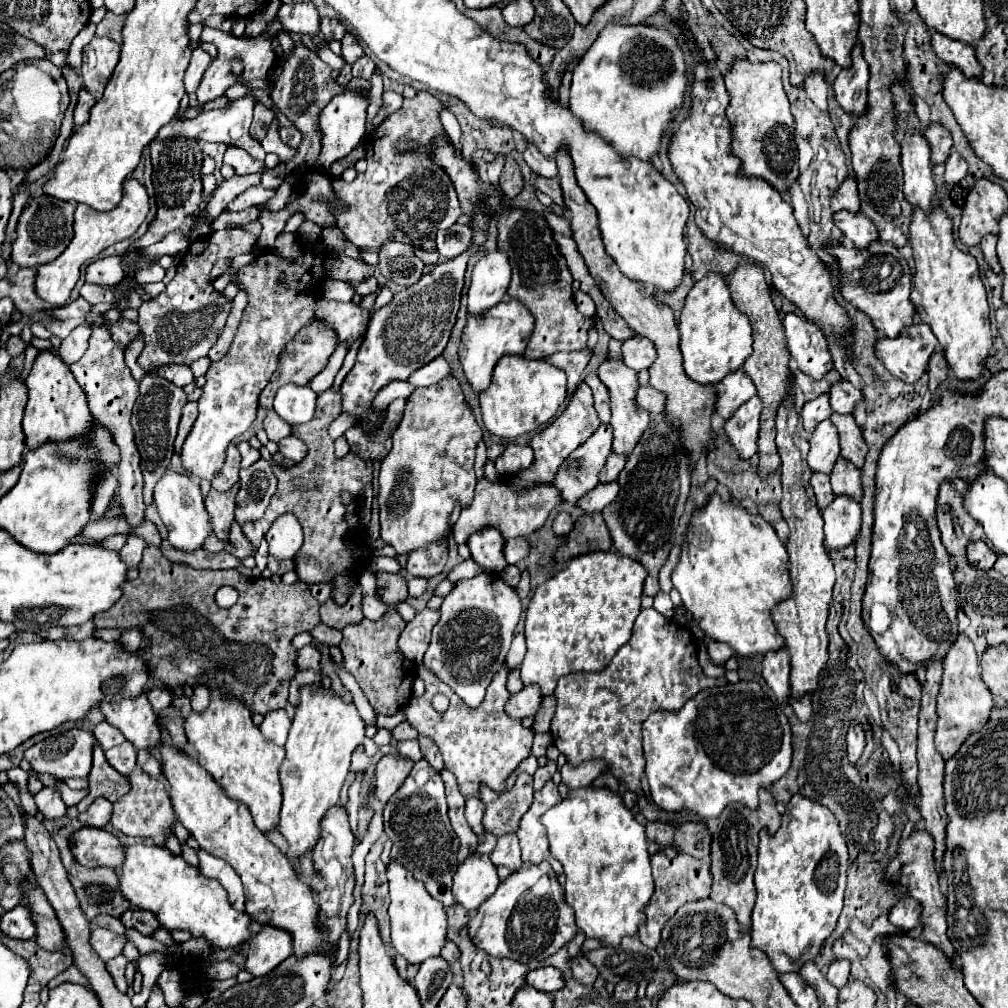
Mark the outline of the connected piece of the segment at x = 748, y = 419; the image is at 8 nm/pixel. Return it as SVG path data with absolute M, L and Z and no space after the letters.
M753 396L749 402L743 404L727 422L725 434L731 446L735 446L741 460L751 460L757 454L757 438L759 438L759 414L761 414L761 400Z

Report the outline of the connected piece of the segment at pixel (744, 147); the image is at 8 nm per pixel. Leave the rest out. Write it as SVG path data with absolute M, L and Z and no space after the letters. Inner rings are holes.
M737 60L731 72L725 76L725 86L731 98L727 118L731 122L731 154L741 160L741 176L763 178L777 192L787 192L797 182L797 144L795 124L789 112L789 100L781 84L781 66L775 62L751 64L749 60Z

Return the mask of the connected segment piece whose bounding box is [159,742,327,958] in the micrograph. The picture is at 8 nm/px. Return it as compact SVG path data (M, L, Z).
M167 742L159 744L159 752L161 752L161 770L169 784L169 798L173 802L173 810L175 810L179 822L189 830L189 834L199 842L199 846L205 852L213 854L215 858L225 860L237 872L237 876L241 878L243 888L245 888L247 914L253 916L263 926L271 924L271 926L291 932L293 948L299 958L303 958L315 950L327 950L327 932L317 924L315 894L311 892L307 882L301 882L301 876L297 874L297 870L291 868L289 860L281 854L281 850L275 844L271 844L267 840L267 836L253 824L253 818L251 818L251 812L247 810L247 806L239 804L237 800L227 798L225 792L219 788L219 784L215 784L215 780L211 780L211 776L207 776L207 772L203 772L203 768L199 768L197 760L193 760L187 752L177 750L175 746L169 746Z

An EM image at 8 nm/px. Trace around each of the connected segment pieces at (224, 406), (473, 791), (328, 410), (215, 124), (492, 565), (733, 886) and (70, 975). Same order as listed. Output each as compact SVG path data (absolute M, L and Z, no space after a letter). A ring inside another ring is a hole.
M301 240L299 246L305 254L295 260L281 258L267 250L259 254L253 264L239 268L231 278L233 282L237 282L239 290L247 292L249 300L229 352L221 360L211 362L205 376L207 382L203 386L201 398L197 400L199 416L181 450L183 468L189 474L213 480L213 476L221 470L225 462L225 448L229 446L229 442L249 430L255 420L257 396L277 372L279 352L283 352L285 344L291 342L291 338L295 338L301 328L313 324L315 320L325 322L329 328L335 330L337 344L345 344L347 348L351 348L355 340L365 336L371 314L367 308L353 302L325 300L321 294L311 292L325 280L323 262L327 258L327 244L307 244L305 240Z
M419 666L419 678L425 682L425 694L421 698L411 698L403 712L407 714L407 722L423 736L431 736L445 760L445 770L449 770L461 788L463 796L479 796L481 784L491 788L493 792L505 792L505 780L519 768L519 764L531 754L533 730L521 726L521 722L511 720L505 714L505 704L509 700L509 692L505 688L507 668L501 668L489 688L487 696L479 708L469 708L451 688L441 682L435 674L427 672L427 668ZM435 694L445 694L451 700L451 706L445 714L437 714L431 706Z
M333 390L323 392L317 398L315 418L309 420L307 424L293 428L293 436L301 438L309 448L307 456L299 464L295 464L287 470L275 468L275 476L279 480L279 486L269 502L265 516L261 520L245 522L241 526L245 538L253 544L253 548L257 548L263 534L269 530L271 522L277 516L281 516L285 512L295 514L295 518L299 520L299 524L303 528L303 536L305 536L305 542L295 556L295 572L299 574L299 578L303 582L329 582L329 584L333 584L333 578L337 574L359 572L363 566L367 566L365 552L359 546L361 542L347 538L349 528L345 522L345 506L339 500L339 492L347 490L353 496L359 496L361 490L365 488L365 484L371 482L373 466L371 466L371 462L363 462L355 454L335 458L333 440L329 438L327 428L329 428L329 422L333 422L339 414L341 414L341 394L333 392ZM349 546L353 546L353 550L349 550Z
M243 96L239 100L233 100L229 102L229 106L221 108L221 110L207 110L207 112L201 112L197 118L193 120L183 120L183 122L175 122L171 120L169 124L165 124L157 138L169 138L169 136L187 136L187 138L195 138L195 140L207 140L207 142L221 142L221 144L227 144L227 146L239 146L243 150L247 150L253 158L257 160L265 160L265 152L261 148L261 144L257 140L253 140L249 136L249 126L253 122L253 108L257 104L257 98L255 96Z
M491 526L479 528L467 540L467 546L471 550L471 558L479 566L493 570L493 572L501 572L507 566L505 556L503 556L503 544L505 544L505 540L503 540L501 532Z
M767 790L759 792L759 810L745 810L741 804L729 804L719 816L719 830L713 834L711 842L711 874L713 888L711 900L733 908L737 920L745 926L751 926L751 912L755 904L755 884L753 874L757 868L757 844L759 832L769 828L769 834L775 834L781 824L781 814L775 808L775 800Z
M73 964L65 972L62 972L57 977L53 978L48 984L48 988L53 989L63 982L73 982L76 984L83 985L91 990L91 986L88 980L77 970L77 967Z

